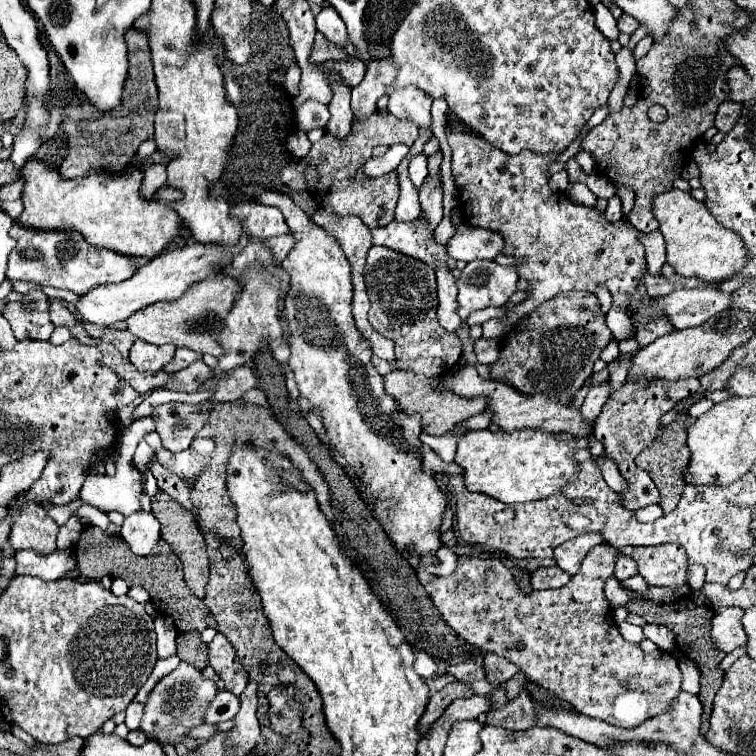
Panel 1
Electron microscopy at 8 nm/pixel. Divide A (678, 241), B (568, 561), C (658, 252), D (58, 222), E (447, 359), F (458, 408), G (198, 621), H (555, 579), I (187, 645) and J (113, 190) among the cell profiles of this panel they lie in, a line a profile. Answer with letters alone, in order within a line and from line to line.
A
B
C
D J
E
F
G
H
I

